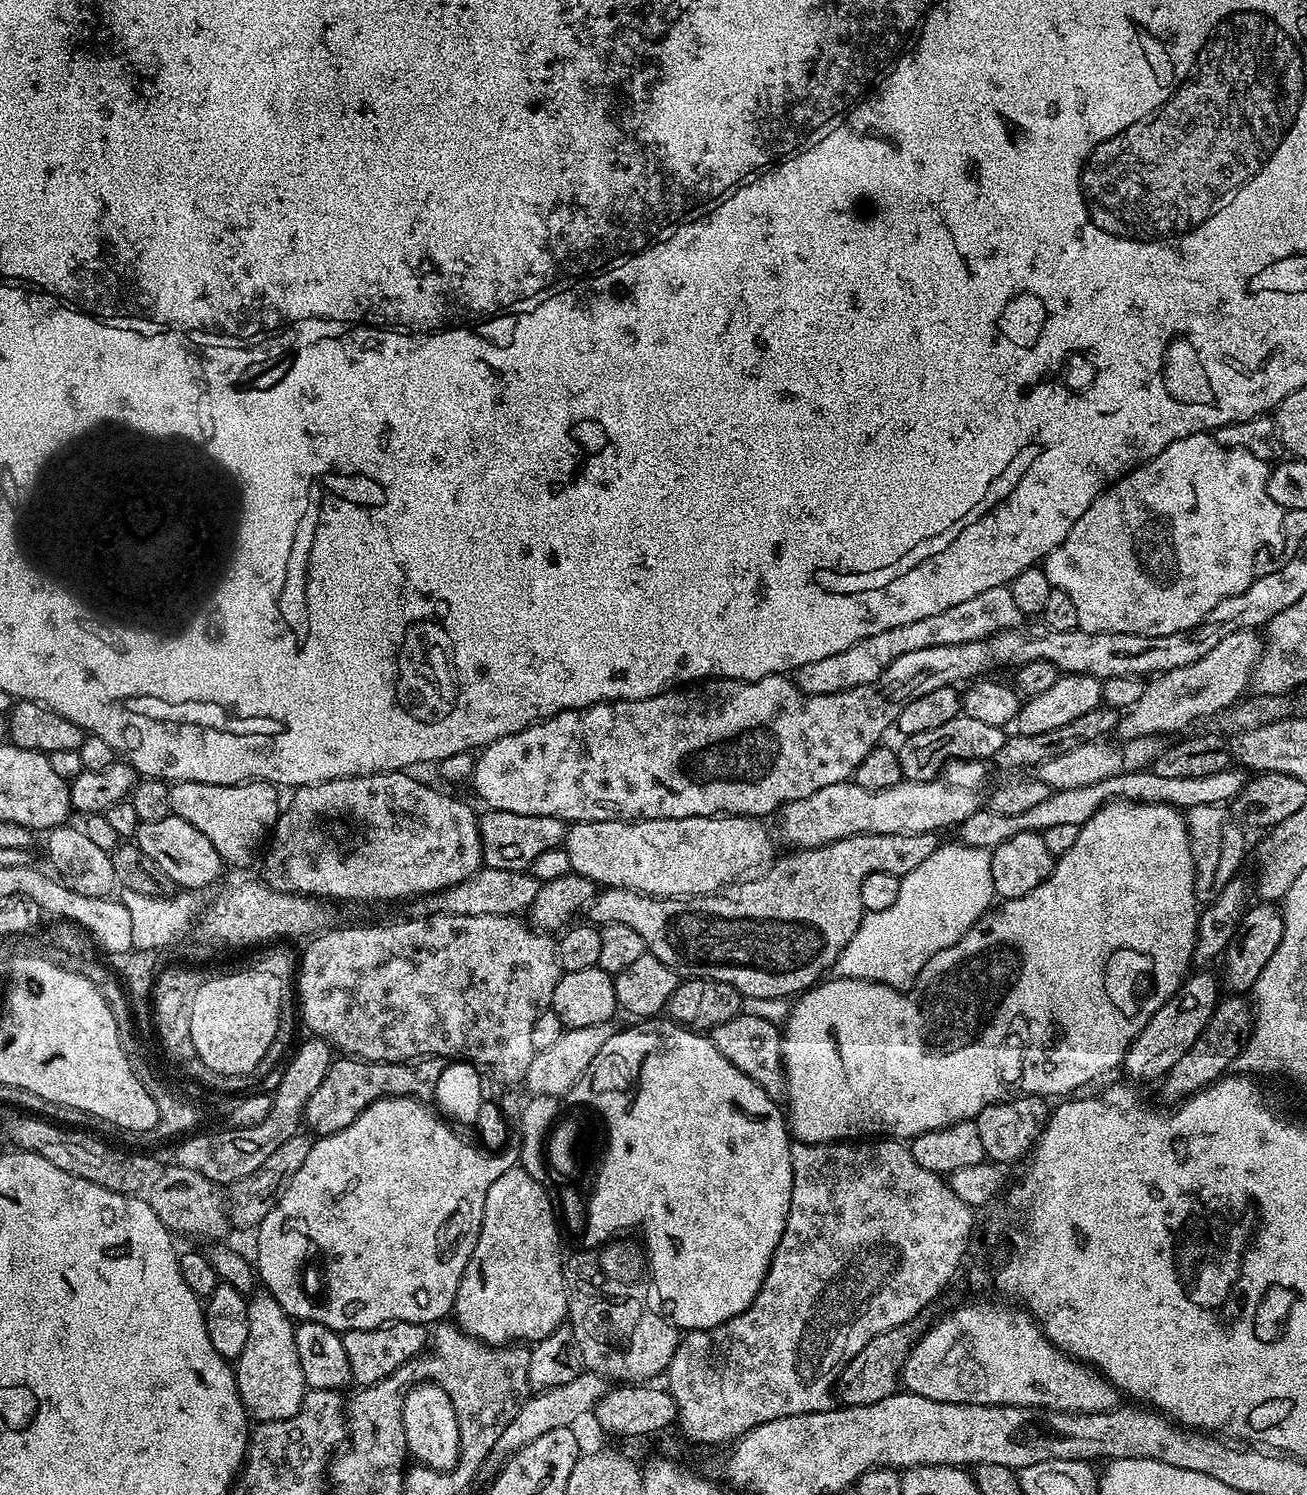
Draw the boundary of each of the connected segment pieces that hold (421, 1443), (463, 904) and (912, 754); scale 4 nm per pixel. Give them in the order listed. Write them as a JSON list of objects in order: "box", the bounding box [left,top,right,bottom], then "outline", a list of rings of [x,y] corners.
[{"box":[403,1383,460,1472],"outline":[[[433,1383],[413,1386],[403,1403],[403,1429],[411,1457],[419,1465],[436,1472],[449,1472],[460,1460],[460,1428],[453,1402],[442,1388]]]},{"box":[415,867,541,916],"outline":[[[481,867],[468,880],[458,882],[441,892],[429,894],[415,901],[420,914],[440,913],[445,916],[520,916],[531,909],[538,898],[541,881],[533,878],[531,871],[515,872]]]},{"box":[898,715,1005,780],"outline":[[[966,715],[955,716],[946,726],[938,726],[938,730],[926,730],[926,734],[905,736],[898,744],[902,774],[905,780],[934,780],[944,771],[945,764],[952,760],[991,761],[1002,750],[1005,729],[990,726],[987,722],[977,722]]]}]

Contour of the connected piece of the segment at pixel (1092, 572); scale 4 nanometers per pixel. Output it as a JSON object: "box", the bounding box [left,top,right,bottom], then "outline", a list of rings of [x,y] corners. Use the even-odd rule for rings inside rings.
{"box":[1042,432,1285,636],"outline":[[[1199,432],[1190,434],[1186,438],[1178,438],[1178,442],[1170,442],[1162,454],[1137,464],[1131,472],[1120,477],[1116,483],[1111,484],[1100,497],[1094,501],[1074,522],[1070,534],[1061,544],[1055,548],[1049,556],[1044,557],[1042,567],[1046,578],[1054,588],[1063,590],[1074,601],[1074,607],[1078,609],[1078,628],[1084,632],[1102,634],[1103,632],[1125,632],[1126,634],[1146,634],[1147,636],[1161,636],[1162,634],[1178,634],[1182,630],[1190,630],[1222,602],[1222,598],[1230,598],[1234,594],[1242,594],[1254,577],[1257,575],[1256,559],[1263,548],[1283,549],[1284,535],[1282,534],[1282,522],[1285,510],[1280,508],[1270,494],[1267,493],[1267,482],[1270,473],[1269,461],[1262,458],[1254,458],[1244,448],[1227,448],[1216,441],[1215,435]]]}

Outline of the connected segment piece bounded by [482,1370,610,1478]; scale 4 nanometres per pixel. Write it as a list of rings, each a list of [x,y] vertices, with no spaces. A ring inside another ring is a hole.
[[[584,1370],[573,1381],[566,1382],[565,1385],[554,1386],[529,1395],[517,1414],[511,1419],[506,1430],[499,1435],[498,1442],[494,1443],[494,1448],[490,1450],[489,1456],[484,1459],[483,1475],[488,1478],[495,1476],[511,1456],[518,1454],[518,1450],[530,1446],[534,1438],[542,1438],[542,1434],[550,1434],[550,1430],[572,1428],[575,1420],[582,1419],[587,1412],[589,1415],[595,1409],[596,1404],[605,1396],[609,1388],[609,1381],[605,1377],[599,1376],[596,1372]]]

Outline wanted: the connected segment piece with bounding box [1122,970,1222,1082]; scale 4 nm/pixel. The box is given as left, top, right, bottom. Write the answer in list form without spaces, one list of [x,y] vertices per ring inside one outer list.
[[[1196,970],[1181,984],[1180,988],[1150,1018],[1150,1022],[1138,1034],[1136,1041],[1128,1047],[1124,1056],[1123,1071],[1128,1071],[1127,1079],[1159,1081],[1198,1042],[1198,1034],[1206,1030],[1212,1021],[1216,1005],[1222,999],[1222,984],[1208,973],[1208,970]]]

